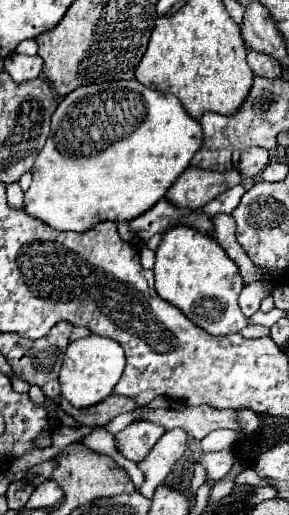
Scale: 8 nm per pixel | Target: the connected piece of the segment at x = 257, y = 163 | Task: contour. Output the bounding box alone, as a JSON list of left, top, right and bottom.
[238,148,270,178]

